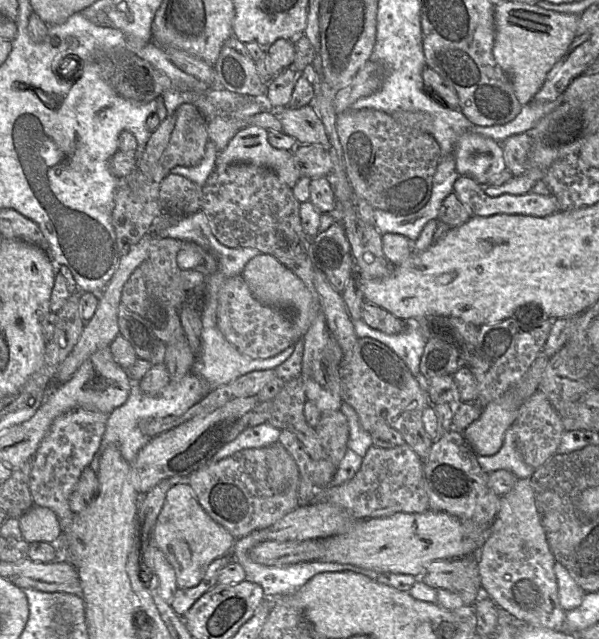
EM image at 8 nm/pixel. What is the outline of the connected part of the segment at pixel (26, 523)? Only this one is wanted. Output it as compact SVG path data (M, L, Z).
M33 505L18 519L22 539L28 543L57 543L61 539L59 520L49 508Z

